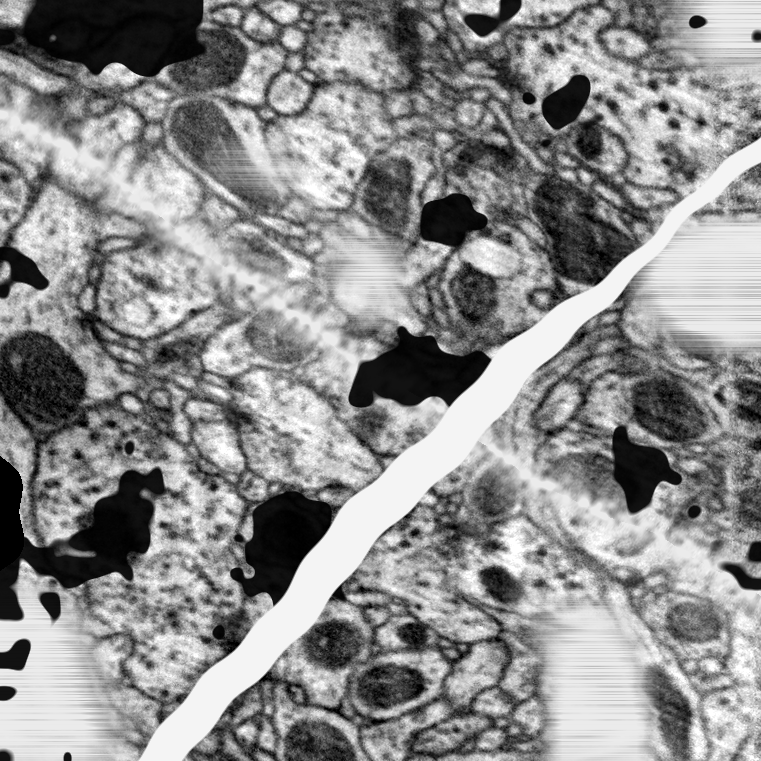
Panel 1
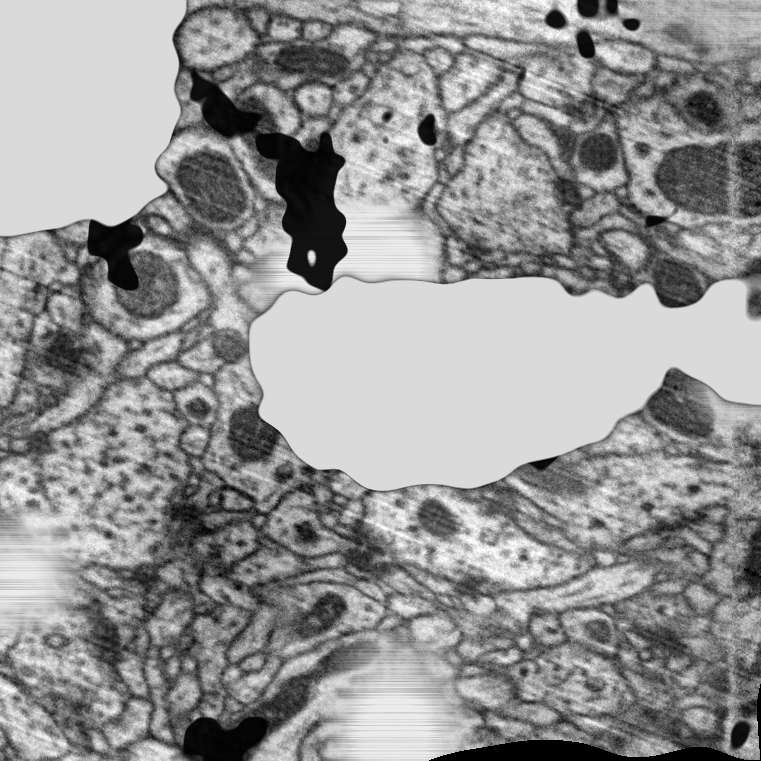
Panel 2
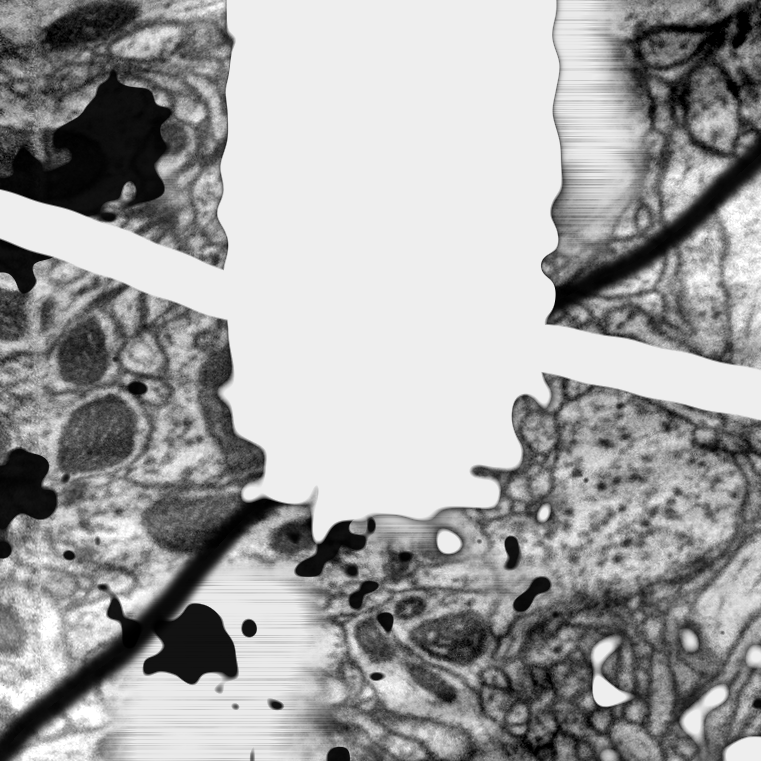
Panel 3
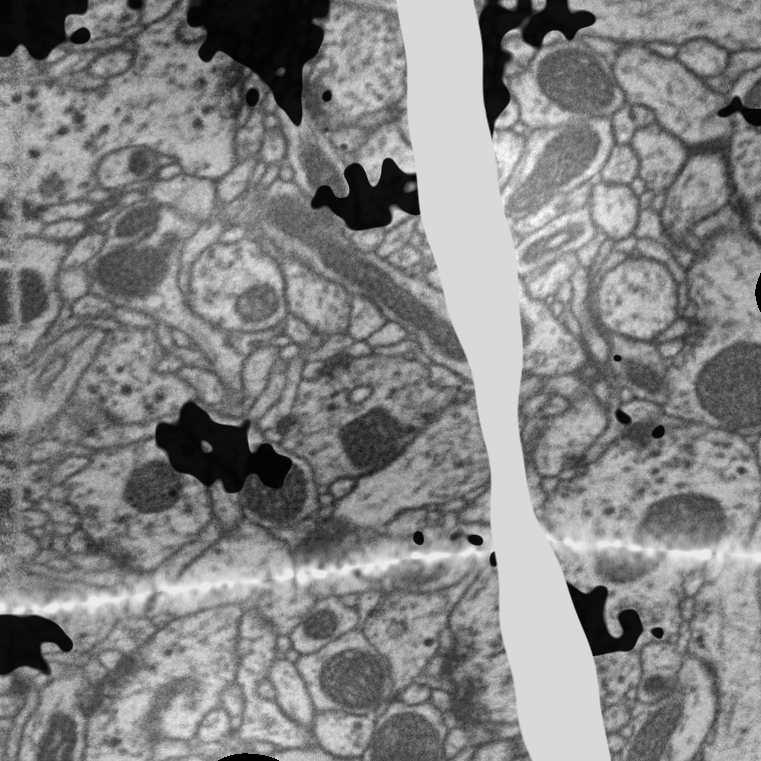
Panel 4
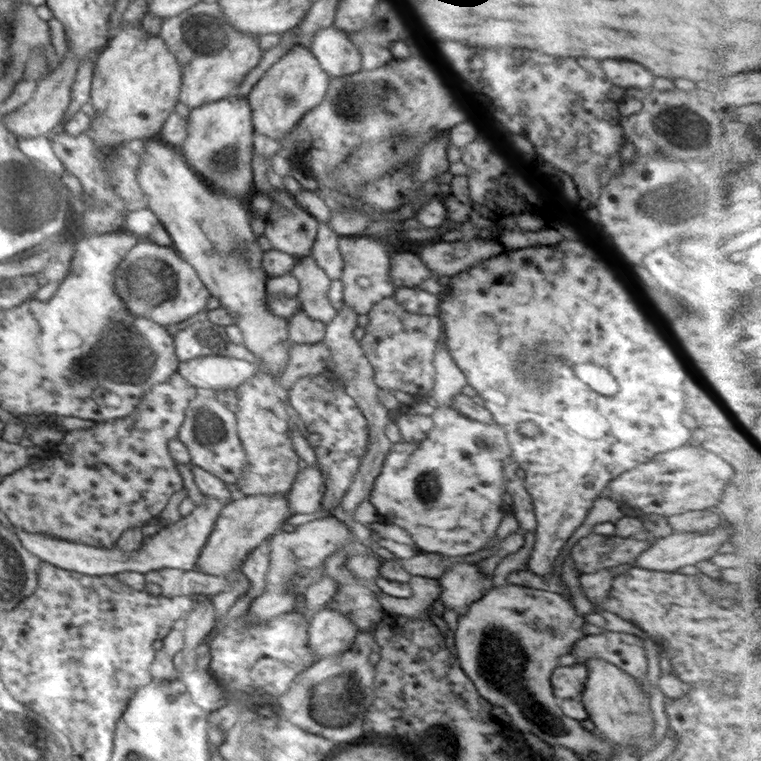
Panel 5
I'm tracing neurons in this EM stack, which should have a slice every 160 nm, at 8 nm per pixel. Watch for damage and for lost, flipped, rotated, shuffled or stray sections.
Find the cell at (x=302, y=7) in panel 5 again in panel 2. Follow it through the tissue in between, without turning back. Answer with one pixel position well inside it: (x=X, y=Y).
(x=213, y=39)

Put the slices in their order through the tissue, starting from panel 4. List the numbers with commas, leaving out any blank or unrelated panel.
4, 1, 3, 2, 5

